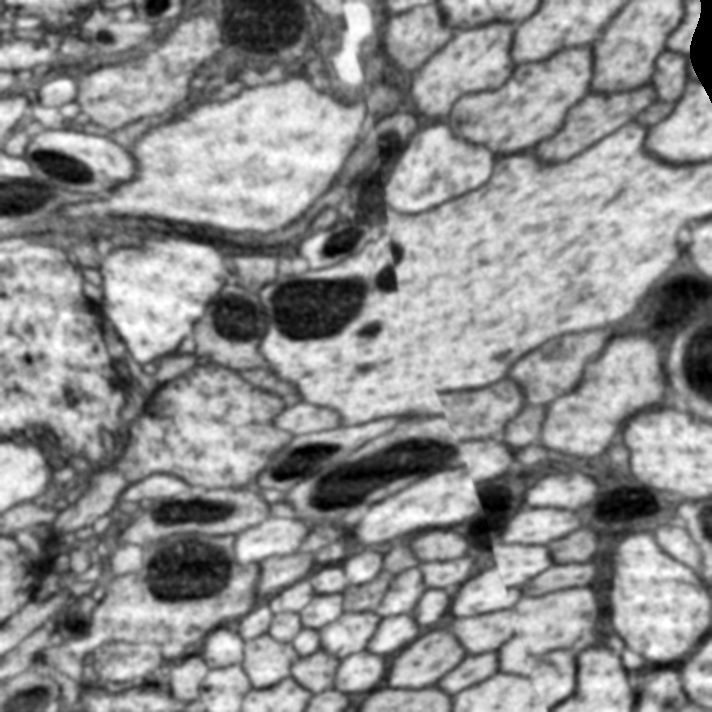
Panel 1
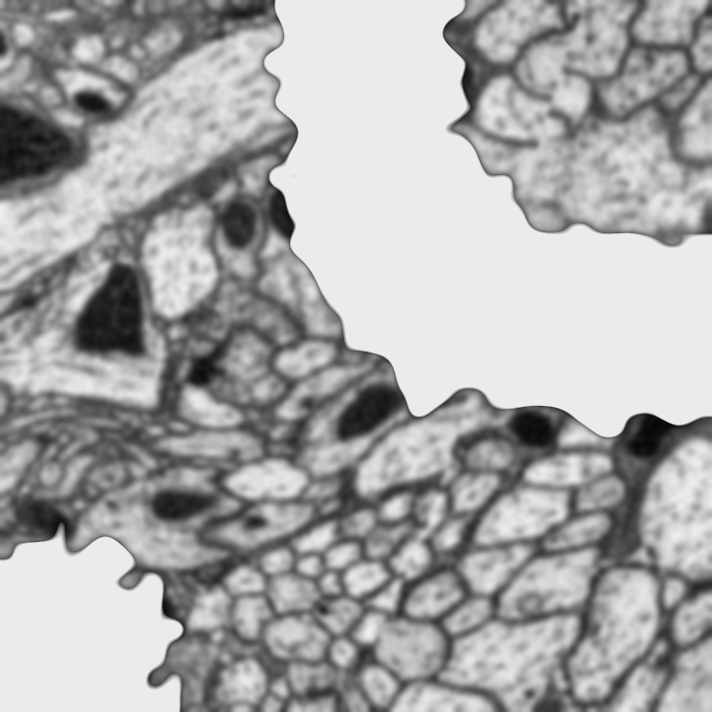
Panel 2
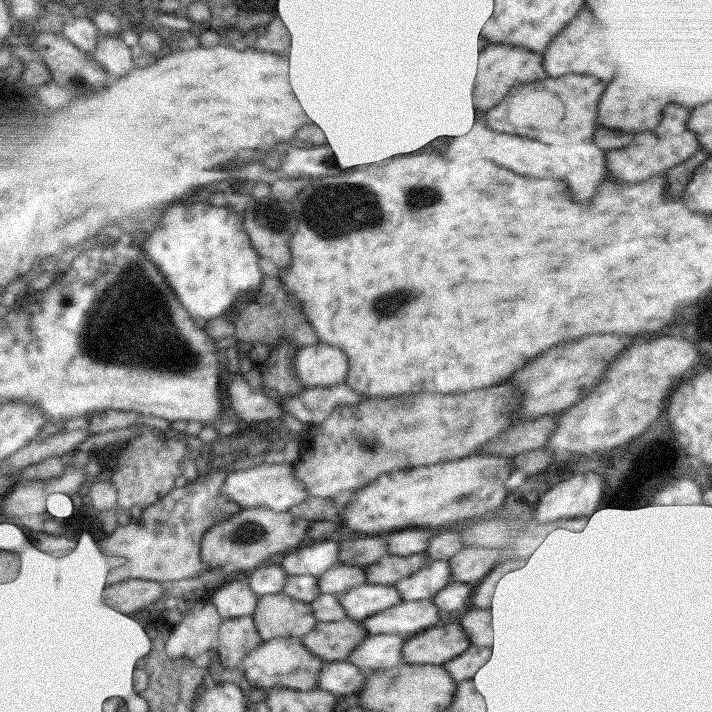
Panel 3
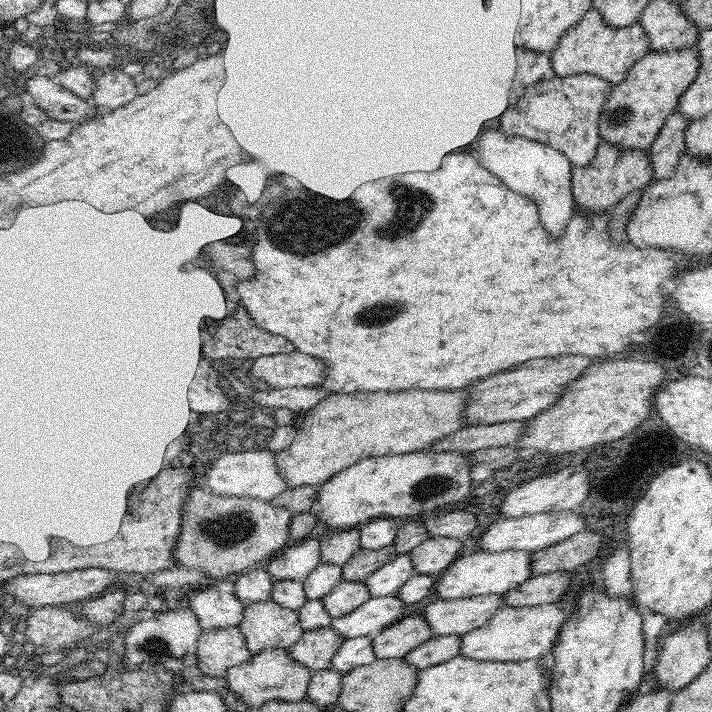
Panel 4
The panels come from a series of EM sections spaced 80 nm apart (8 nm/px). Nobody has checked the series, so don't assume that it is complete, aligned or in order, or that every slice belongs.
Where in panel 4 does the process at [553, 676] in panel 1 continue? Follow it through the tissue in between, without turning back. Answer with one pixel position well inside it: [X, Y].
[486, 702]

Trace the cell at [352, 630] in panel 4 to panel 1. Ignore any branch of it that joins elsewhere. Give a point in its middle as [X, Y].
[396, 631]

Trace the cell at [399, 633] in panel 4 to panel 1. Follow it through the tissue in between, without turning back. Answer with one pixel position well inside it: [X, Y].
[423, 665]

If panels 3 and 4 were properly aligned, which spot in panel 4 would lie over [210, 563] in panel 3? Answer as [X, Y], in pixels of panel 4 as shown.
[195, 559]

